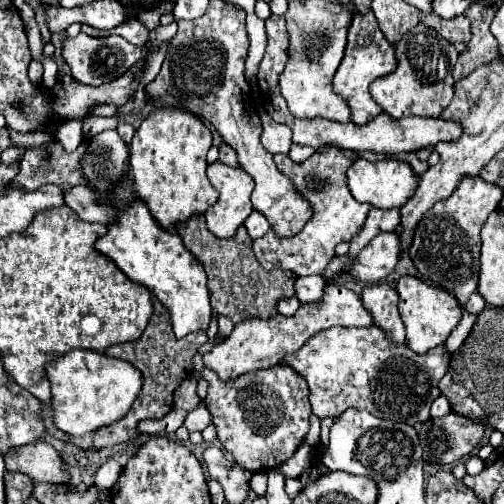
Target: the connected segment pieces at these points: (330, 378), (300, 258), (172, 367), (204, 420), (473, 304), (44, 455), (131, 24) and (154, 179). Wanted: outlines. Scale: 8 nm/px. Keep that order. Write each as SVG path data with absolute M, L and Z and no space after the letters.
M327 328L305 346L287 356L283 364L295 368L309 384L309 402L319 418L339 416L347 408L367 410L377 418L401 420L409 426L427 422L431 402L441 396L439 380L449 370L451 354L437 346L427 354L415 354L405 342L393 344L383 328Z
M329 146L323 152L315 152L303 164L293 162L285 154L275 154L273 160L275 160L275 166L279 168L279 172L285 174L293 182L295 190L305 200L309 200L309 204L313 208L313 216L299 234L289 236L285 240L281 240L273 230L269 230L265 236L261 236L253 242L253 252L255 252L257 260L261 262L261 266L269 272L277 270L277 268L285 268L285 270L295 272L297 276L321 274L327 268L327 264L335 258L335 246L339 242L349 242L361 230L361 226L367 218L367 212L371 208L369 204L359 204L351 196L351 192L345 184L345 172L347 172L349 164L353 164L353 162L337 146Z
M153 298L153 306L155 306L155 312L149 320L147 330L143 332L143 336L139 340L125 342L125 344L115 344L115 346L105 350L107 356L117 356L117 358L129 360L137 370L141 370L143 390L139 392L133 408L129 410L129 416L125 414L125 418L121 418L119 422L115 422L111 426L101 428L95 434L95 438L93 438L95 448L103 448L103 446L109 446L109 444L119 444L119 442L129 442L129 440L139 436L137 422L147 420L147 418L153 418L153 420L163 418L173 408L173 390L183 382L183 372L187 372L187 376L191 376L191 372L193 372L193 366L191 366L193 354L207 340L205 332L195 332L195 334L189 334L189 336L177 340L173 330L171 330L169 314L161 306L161 302Z
M201 404L199 408L191 410L187 416L185 416L185 422L183 426L189 430L189 432L195 432L195 430L203 430L207 426L213 424L213 416L209 416L209 408L205 408L205 404Z
M477 292L471 294L471 298L469 298L467 304L465 304L465 310L471 312L471 314L475 314L475 316L479 316L479 314L483 312L483 308L485 308L485 300L483 300Z
M35 442L29 446L13 448L5 454L5 466L9 472L27 474L35 482L69 482L67 472L61 468L61 454L47 442Z
M129 20L129 22L113 28L113 34L129 40L135 46L145 46L147 38L149 38L149 30L141 22L137 22L137 20Z
M175 106L153 110L137 128L129 146L133 186L163 228L173 228L193 214L203 214L217 202L217 190L205 174L211 144L211 130L197 116Z

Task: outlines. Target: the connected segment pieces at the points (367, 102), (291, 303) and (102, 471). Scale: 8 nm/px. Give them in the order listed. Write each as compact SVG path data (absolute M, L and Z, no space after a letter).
M355 12L353 22L349 26L349 44L345 48L345 58L333 78L333 88L337 94L341 94L349 106L351 106L351 122L355 124L365 124L371 118L375 118L377 114L383 112L383 108L379 108L379 104L371 98L369 94L369 86L373 80L391 74L397 68L397 56L395 56L395 46L389 44L389 40L385 40L383 32L377 26L377 20L373 16L373 12L361 14Z
M287 298L287 300L281 300L281 302L279 302L277 310L279 310L279 314L283 314L283 316L293 316L299 306L301 306L301 302L299 302L297 298Z
M115 460L105 462L105 464L97 470L97 474L95 474L95 486L97 486L97 488L111 488L111 486L117 482L121 470L123 470L123 468L121 468Z

